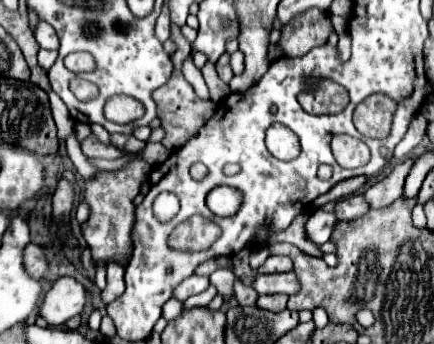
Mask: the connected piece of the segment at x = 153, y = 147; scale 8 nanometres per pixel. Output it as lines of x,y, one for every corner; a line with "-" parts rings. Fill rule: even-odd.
146,143
146,149
142,149
142,153
138,153
138,155
140,155
140,159
144,159
150,165
158,165
158,163
166,161
170,151
162,143

